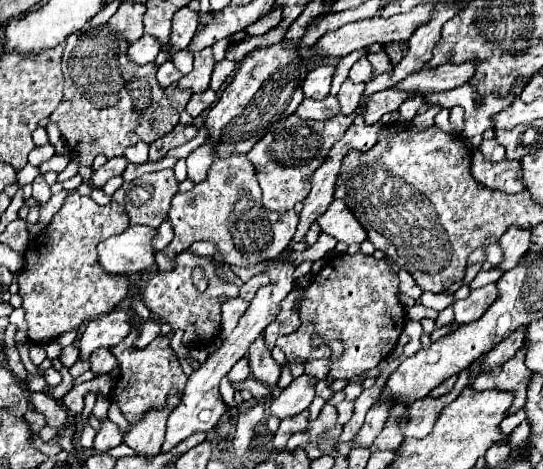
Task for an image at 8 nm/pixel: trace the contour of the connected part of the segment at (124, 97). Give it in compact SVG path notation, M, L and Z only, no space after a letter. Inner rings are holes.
M117 38L117 40L109 40L109 56L83 56L83 64L63 64L65 96L49 118L63 132L69 148L77 152L81 166L91 166L97 154L103 154L107 158L121 156L129 146L137 144L139 140L149 144L155 142L157 138L169 134L175 128L175 124L179 122L179 114L185 110L185 102L189 94L179 92L177 84L161 88L159 82L155 80L155 72L157 72L155 64L135 66L133 62L127 62L125 52L127 52L127 42L123 42L123 38Z

